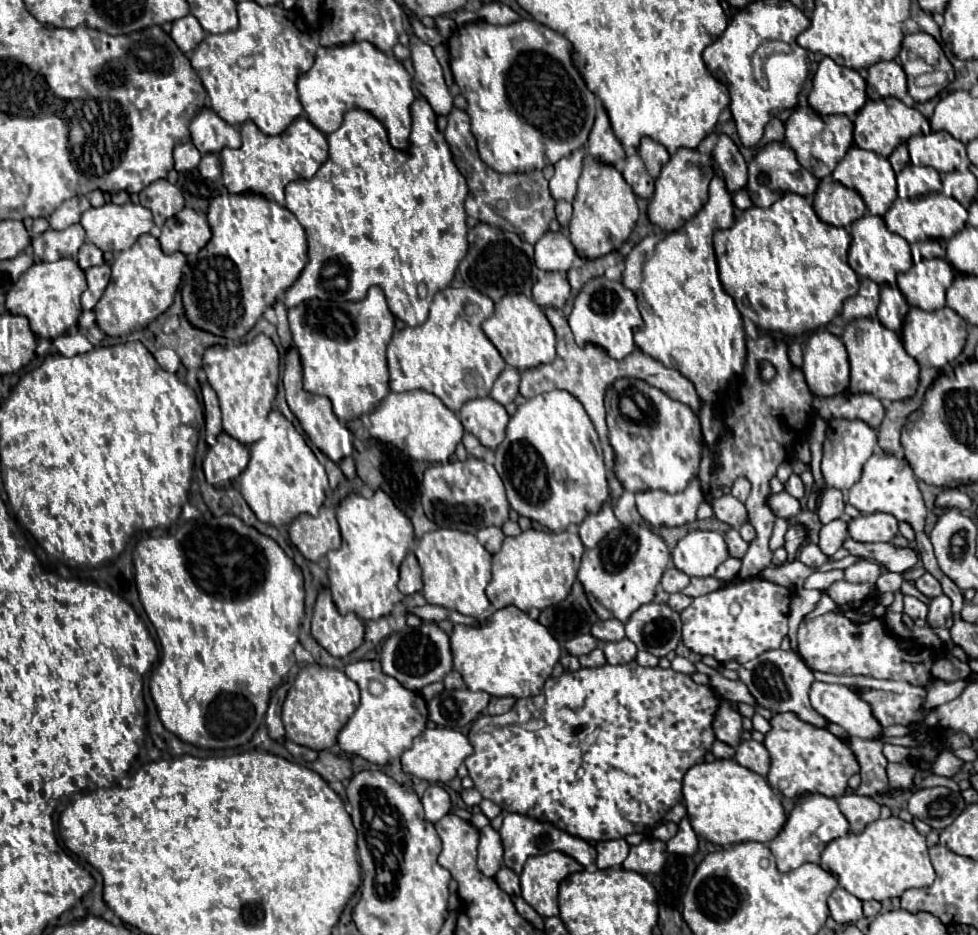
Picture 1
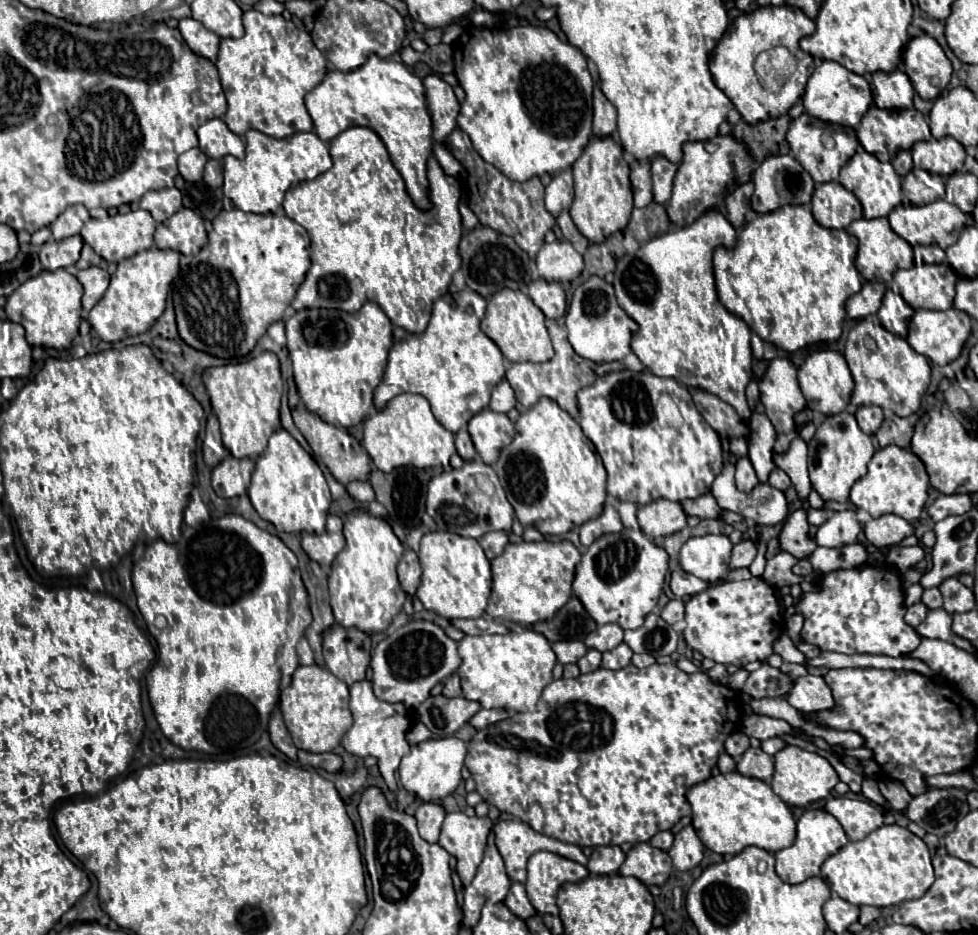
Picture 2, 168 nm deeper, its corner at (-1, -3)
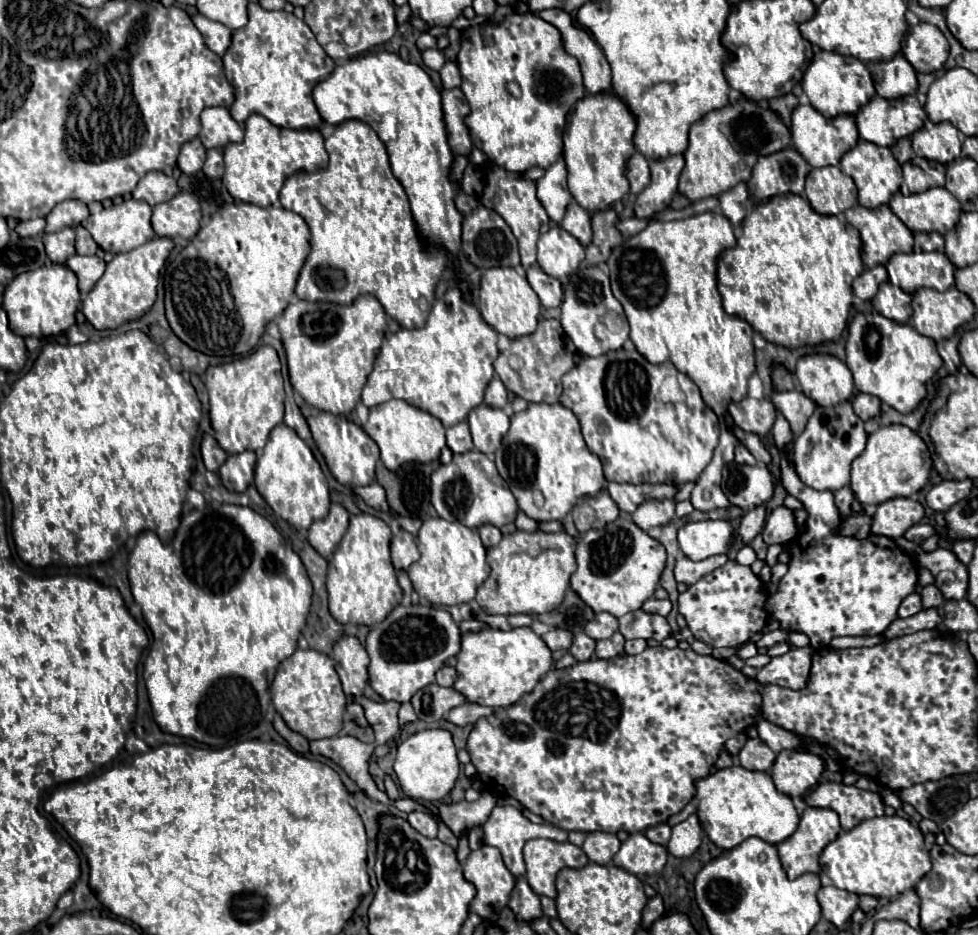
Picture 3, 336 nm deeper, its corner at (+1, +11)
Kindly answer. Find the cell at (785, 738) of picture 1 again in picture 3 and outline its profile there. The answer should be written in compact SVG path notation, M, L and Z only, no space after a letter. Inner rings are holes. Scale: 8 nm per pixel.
M785 749L777 755L771 777L775 787L789 795L789 797L805 797L819 781L821 773L825 771L825 761L801 749Z

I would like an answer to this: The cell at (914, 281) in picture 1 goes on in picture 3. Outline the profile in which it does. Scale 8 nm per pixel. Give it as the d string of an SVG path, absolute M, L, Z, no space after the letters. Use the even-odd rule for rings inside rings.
M915 238L910 253L893 255L885 266L888 280L907 293L915 293L921 287L931 287L937 291L953 287L955 267L947 259L945 251L922 251L917 247Z

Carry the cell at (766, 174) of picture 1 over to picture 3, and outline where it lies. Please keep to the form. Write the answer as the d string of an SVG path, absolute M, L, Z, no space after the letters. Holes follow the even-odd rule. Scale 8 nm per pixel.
M781 149L777 153L759 157L749 181L753 187L751 193L759 201L765 201L779 193L803 195L809 169L811 167L807 161L795 149Z

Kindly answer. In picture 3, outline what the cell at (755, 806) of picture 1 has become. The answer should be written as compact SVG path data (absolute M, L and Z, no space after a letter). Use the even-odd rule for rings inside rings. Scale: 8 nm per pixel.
M733 765L719 769L709 777L697 779L695 789L695 797L699 799L699 823L707 837L721 849L733 849L747 837L759 837L771 845L777 845L797 829L799 815L793 801L775 789L771 775L765 771L749 771L741 765Z

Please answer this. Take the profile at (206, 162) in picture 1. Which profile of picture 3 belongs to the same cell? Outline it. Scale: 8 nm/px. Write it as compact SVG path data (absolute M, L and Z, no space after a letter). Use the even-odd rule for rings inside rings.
M209 149L207 151L203 173L207 177L213 177L213 179L217 179L217 177L223 175L223 151L221 149Z

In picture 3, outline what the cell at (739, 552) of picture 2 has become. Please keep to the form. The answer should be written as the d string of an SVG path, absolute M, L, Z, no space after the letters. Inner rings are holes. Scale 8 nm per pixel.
M757 507L757 509L751 509L745 513L745 517L741 519L741 525L739 525L739 537L745 545L749 545L763 529L765 525L765 507Z

